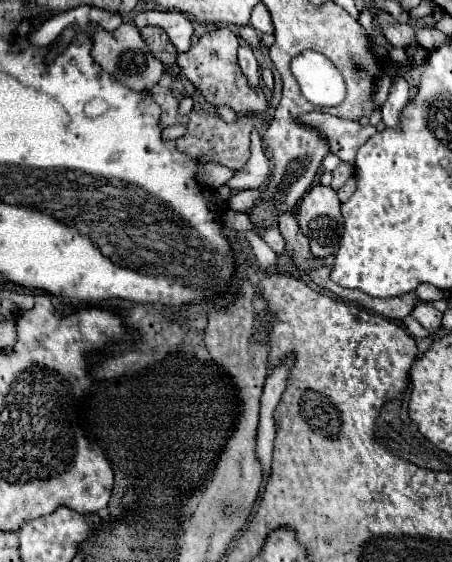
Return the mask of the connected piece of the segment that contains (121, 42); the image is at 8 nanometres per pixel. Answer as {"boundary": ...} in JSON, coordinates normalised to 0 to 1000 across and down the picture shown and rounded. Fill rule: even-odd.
{"boundary":[[[270,43],[257,57],[235,57],[230,50],[208,53],[208,85],[204,85],[208,107],[243,128],[252,139],[261,139],[270,149],[279,149],[292,160],[336,160],[341,149],[354,146],[363,114],[336,100],[332,85],[323,85],[323,75],[310,64],[310,53],[292,43]]]}

